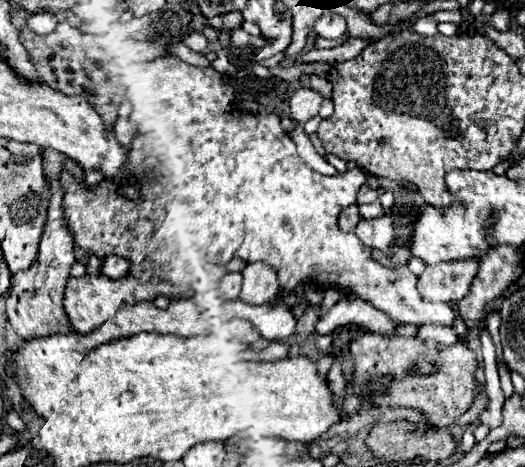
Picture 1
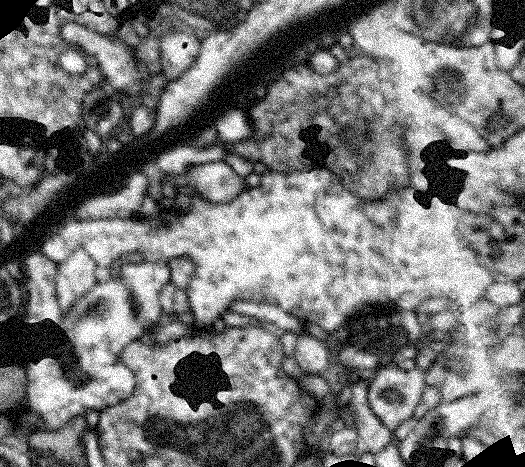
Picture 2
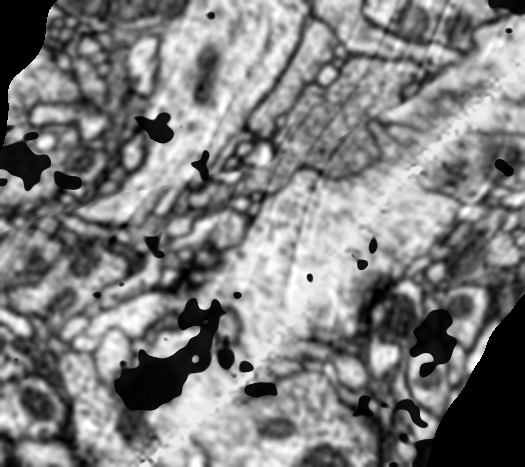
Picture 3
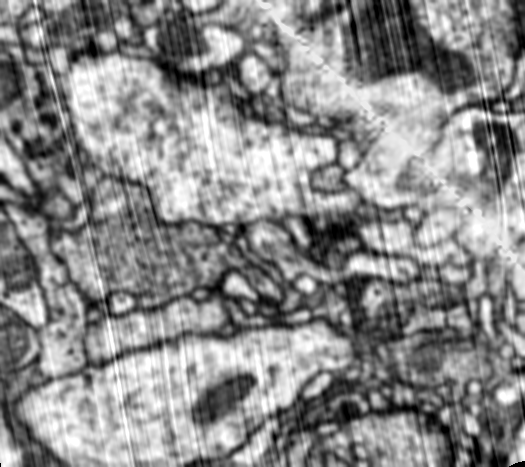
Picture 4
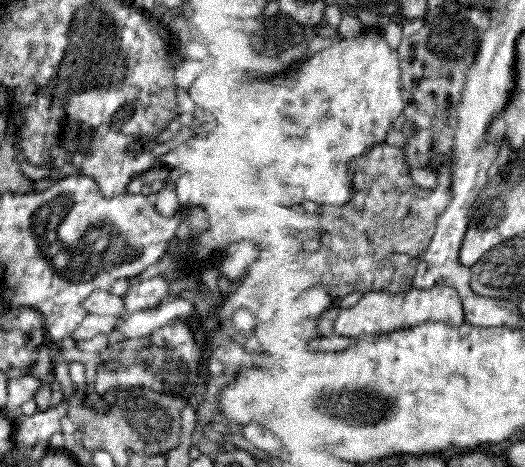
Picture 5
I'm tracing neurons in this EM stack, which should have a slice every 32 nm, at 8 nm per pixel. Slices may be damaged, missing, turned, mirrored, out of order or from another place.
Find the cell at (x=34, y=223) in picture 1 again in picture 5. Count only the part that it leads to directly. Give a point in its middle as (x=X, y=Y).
(x=521, y=199)

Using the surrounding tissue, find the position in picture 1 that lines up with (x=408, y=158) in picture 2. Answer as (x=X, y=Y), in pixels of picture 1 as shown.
(x=125, y=149)

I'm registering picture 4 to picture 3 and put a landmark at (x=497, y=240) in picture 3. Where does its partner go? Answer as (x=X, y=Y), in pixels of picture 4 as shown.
(x=56, y=7)

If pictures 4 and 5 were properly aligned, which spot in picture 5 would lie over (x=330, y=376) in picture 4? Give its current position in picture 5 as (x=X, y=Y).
(x=245, y=432)

